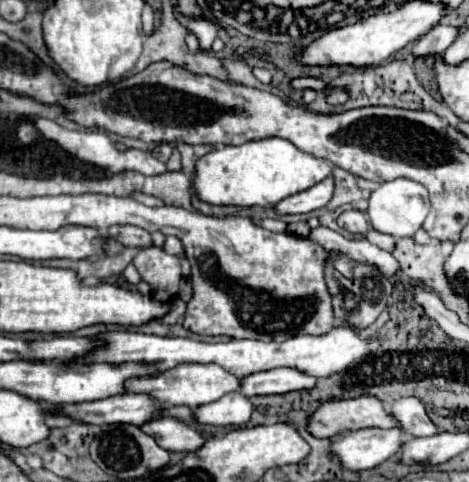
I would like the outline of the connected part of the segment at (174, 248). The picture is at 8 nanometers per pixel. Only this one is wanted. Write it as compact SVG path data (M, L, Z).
M167 236L165 238L165 244L163 244L163 250L167 254L173 254L173 256L179 256L183 252L183 246L181 246L181 240L177 236Z

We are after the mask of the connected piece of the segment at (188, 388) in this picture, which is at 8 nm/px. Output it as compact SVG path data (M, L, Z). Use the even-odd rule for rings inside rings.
M185 364L175 366L165 372L161 372L161 378L129 378L129 386L125 386L129 394L149 394L149 398L157 398L157 402L165 402L165 406L189 406L197 408L201 404L219 400L227 392L239 390L239 378L229 374L217 364Z

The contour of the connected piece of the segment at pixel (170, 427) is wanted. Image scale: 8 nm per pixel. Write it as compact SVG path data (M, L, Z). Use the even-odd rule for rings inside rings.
M161 416L157 422L145 422L141 430L145 430L145 434L155 438L155 442L169 452L191 452L205 442L197 430L169 416Z

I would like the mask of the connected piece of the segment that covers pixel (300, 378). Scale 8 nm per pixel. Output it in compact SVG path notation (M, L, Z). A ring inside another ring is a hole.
M273 368L241 378L241 394L247 398L257 394L285 394L293 390L313 388L317 378L307 376L295 368Z

